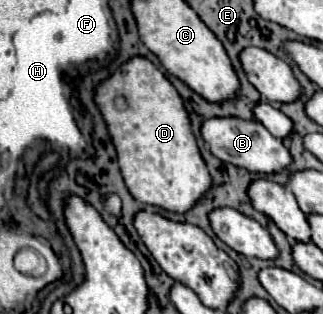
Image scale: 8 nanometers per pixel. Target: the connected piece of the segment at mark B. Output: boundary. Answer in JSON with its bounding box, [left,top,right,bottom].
[201,117,291,173]

